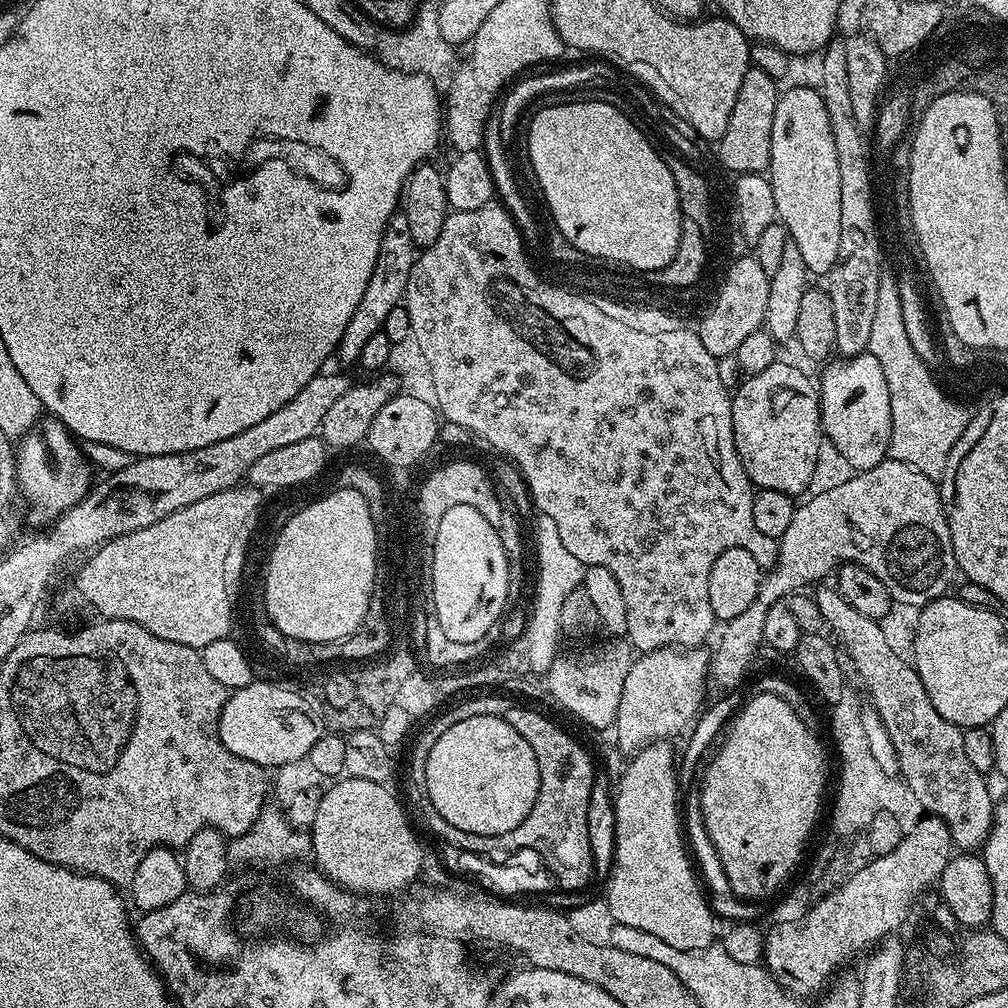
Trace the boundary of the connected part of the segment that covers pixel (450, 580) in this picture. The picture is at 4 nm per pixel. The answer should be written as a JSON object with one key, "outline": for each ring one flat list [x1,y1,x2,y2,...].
{"outline":[[468,505,454,506,442,516,433,544,431,611,444,624,452,640,476,640,504,604,508,562,497,525,486,522]]}

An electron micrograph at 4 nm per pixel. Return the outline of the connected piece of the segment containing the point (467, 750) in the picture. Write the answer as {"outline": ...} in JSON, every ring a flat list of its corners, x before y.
{"outline":[[502,716,462,718,462,722,454,722,454,726,434,742,426,758,422,788,428,791,427,803,442,814,450,826,458,826,458,830,470,834,501,836,514,830,514,826,530,814,538,798,538,758,534,758,530,742,526,742,526,738,522,738,522,734,518,734,518,730,514,730]]}

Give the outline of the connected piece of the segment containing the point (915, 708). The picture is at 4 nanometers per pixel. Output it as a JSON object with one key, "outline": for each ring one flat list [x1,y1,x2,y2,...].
{"outline":[[835,587,819,588,815,589,814,597,822,610,824,627,835,637,846,656,848,651,849,658,868,687,871,707,880,716,896,751,905,789,910,796,912,792,927,815,938,816,946,822,957,849,979,849,992,828,994,795,984,781,987,780,985,773,974,770,966,758,962,729,957,724,946,722,946,718,934,710,934,702,930,702,930,694,926,694,922,678,907,659,904,661,896,653,895,646,880,629,883,628,881,621,858,614,858,610,854,610,854,606,850,606]]}

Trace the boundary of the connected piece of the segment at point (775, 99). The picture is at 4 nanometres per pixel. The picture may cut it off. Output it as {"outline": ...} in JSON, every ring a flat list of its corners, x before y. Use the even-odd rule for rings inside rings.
{"outline":[[749,67,742,78,738,98,734,98,734,110,730,110,730,123,726,134,718,142,720,164,729,168,732,174,746,172,767,173,770,162,770,134,774,130,774,110,780,101,778,82,766,74,766,70]]}

